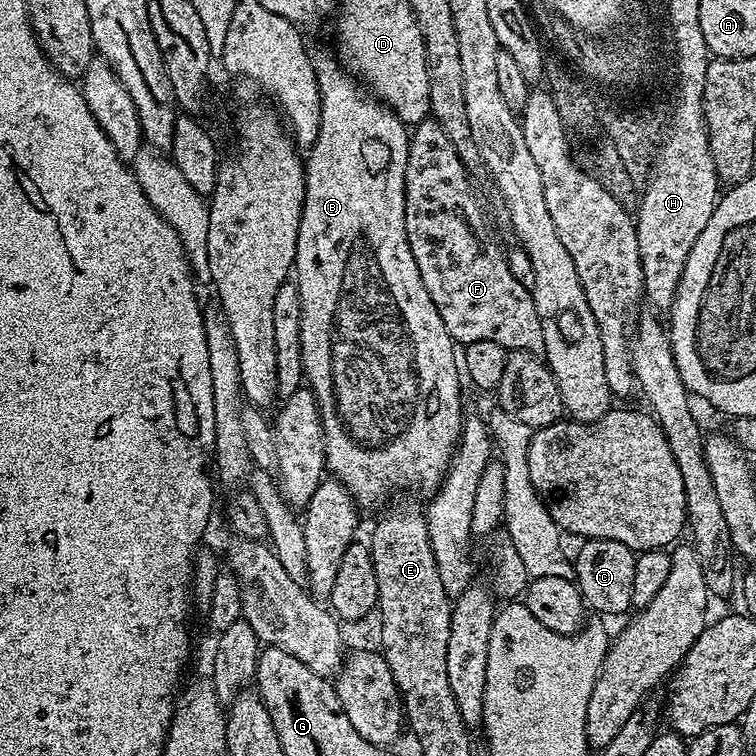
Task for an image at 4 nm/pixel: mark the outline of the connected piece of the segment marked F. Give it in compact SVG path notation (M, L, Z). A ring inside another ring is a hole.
M431 118L411 129L406 158L406 238L410 242L410 250L414 254L414 262L418 266L418 274L422 274L422 286L426 286L426 294L430 294L430 302L438 306L438 314L442 314L442 322L446 322L446 330L452 335L457 345L470 342L498 342L509 350L523 350L533 354L544 351L542 338L542 322L538 318L538 310L534 306L531 291L514 274L510 274L510 266L505 249L496 245L492 232L488 229L488 220L480 209L480 200L468 181L469 169L465 168L462 158L458 158L458 150L454 150L454 142L446 138L442 126Z

